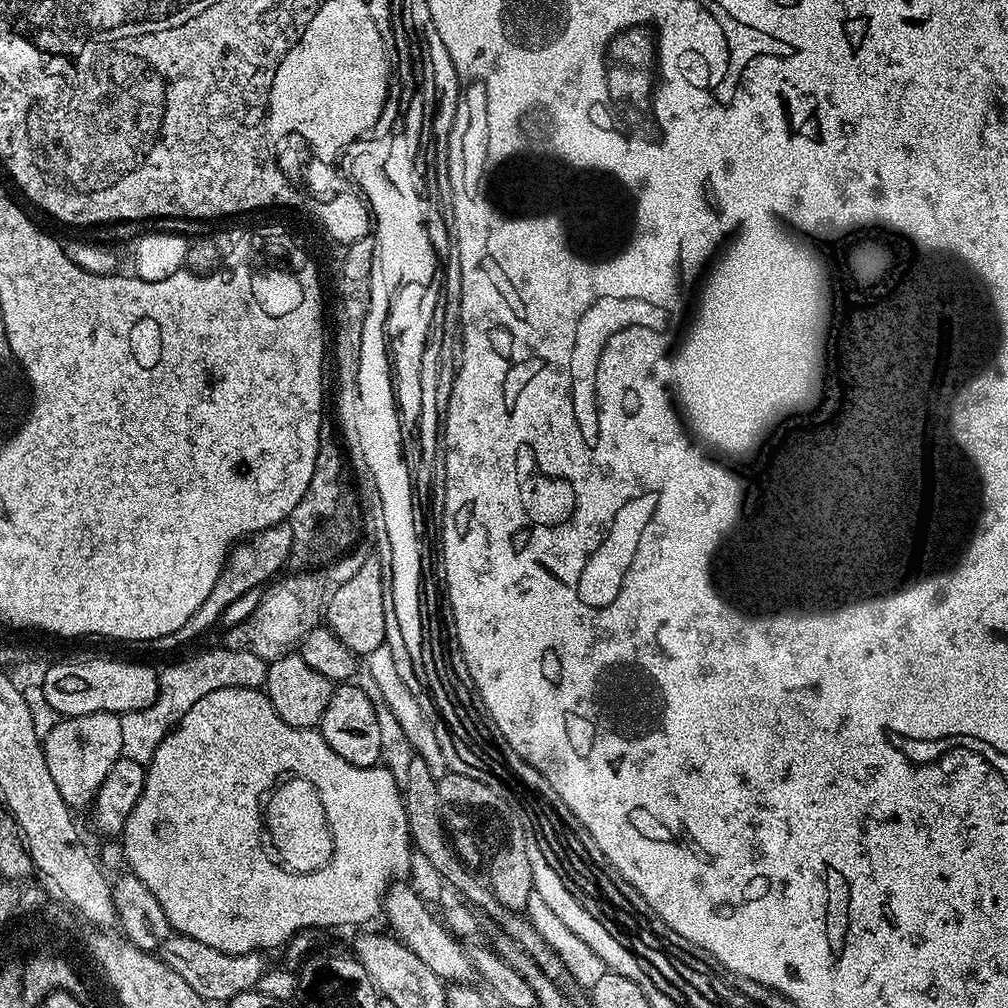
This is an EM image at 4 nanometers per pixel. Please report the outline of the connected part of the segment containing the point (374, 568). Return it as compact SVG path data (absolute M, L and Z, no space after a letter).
M370 559L354 578L339 586L330 598L326 611L327 627L331 628L333 634L360 658L367 658L372 651L378 649L378 646L385 644L387 634L386 618L383 616L383 592L386 584L385 581L380 581L378 560Z

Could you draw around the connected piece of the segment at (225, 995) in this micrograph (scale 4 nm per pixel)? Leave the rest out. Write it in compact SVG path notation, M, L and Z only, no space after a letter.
M170 934L160 943L158 955L165 964L183 978L206 1002L233 1000L238 994L253 991L259 985L266 971L264 956L259 952L246 954L226 954L222 950L214 950L214 946L206 946L206 942L198 942L189 936Z

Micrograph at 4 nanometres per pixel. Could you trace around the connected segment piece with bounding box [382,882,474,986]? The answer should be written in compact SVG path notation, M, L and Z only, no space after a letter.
M408 882L397 883L389 891L382 905L382 912L385 917L388 915L388 924L396 931L393 932L395 939L414 950L414 954L418 954L418 958L422 958L422 962L426 962L426 966L430 966L430 970L434 970L434 974L441 980L464 986L471 981L468 979L473 979L471 955L466 950L464 952L460 946L461 941L453 936L441 921L439 924L432 917L433 909L425 904L422 898L418 898Z

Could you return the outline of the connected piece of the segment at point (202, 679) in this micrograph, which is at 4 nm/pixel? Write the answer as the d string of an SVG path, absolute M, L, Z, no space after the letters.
M223 646L212 648L209 652L200 652L197 656L188 656L185 660L170 665L165 672L159 673L162 691L151 708L120 716L121 757L146 766L164 737L176 727L178 718L184 716L186 710L190 710L194 702L198 702L198 698L206 698L206 694L223 688L263 689L264 680L268 677L268 666L269 661L258 658L258 654L246 654L242 650L230 650Z

